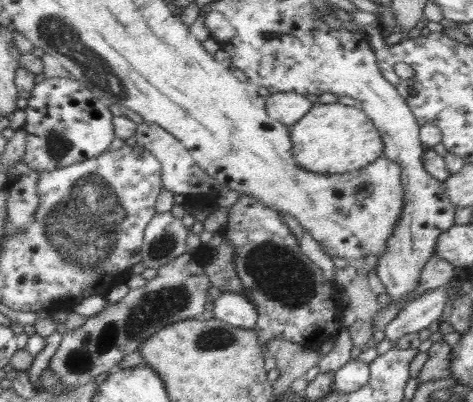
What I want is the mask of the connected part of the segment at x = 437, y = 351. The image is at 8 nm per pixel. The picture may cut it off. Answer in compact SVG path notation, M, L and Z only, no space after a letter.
M445 341L434 342L428 350L427 362L417 376L418 386L427 380L439 380L440 378L452 377L451 358L452 347Z

